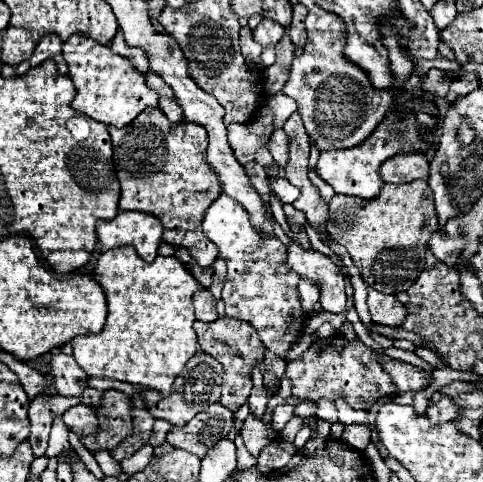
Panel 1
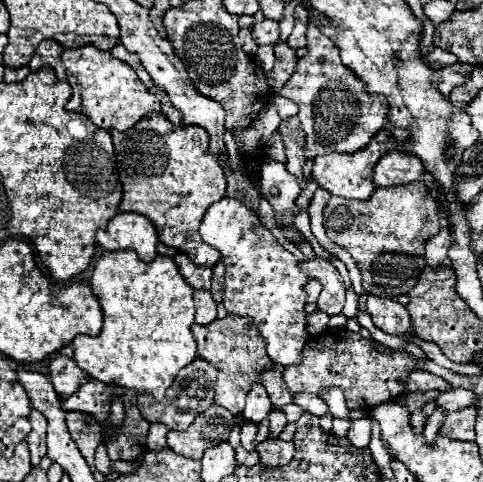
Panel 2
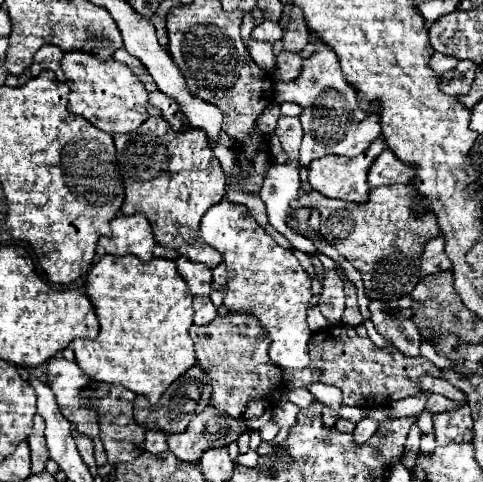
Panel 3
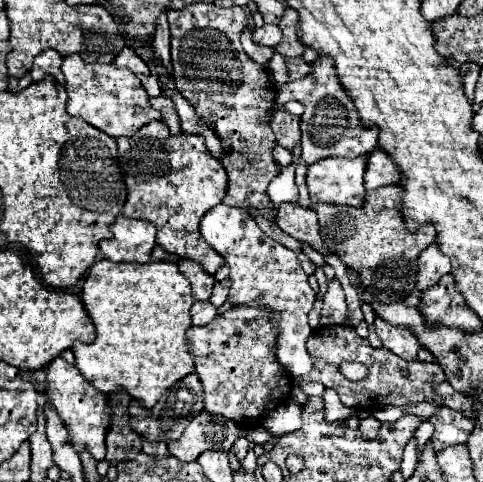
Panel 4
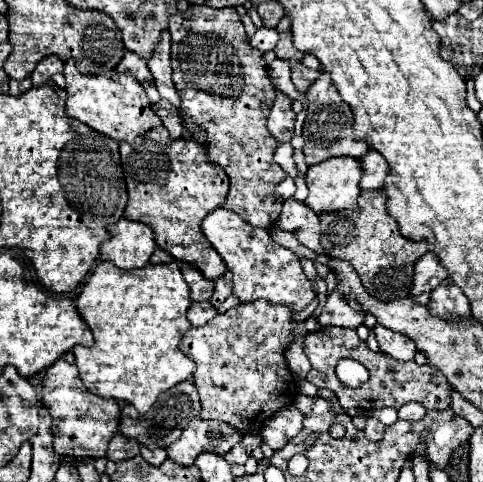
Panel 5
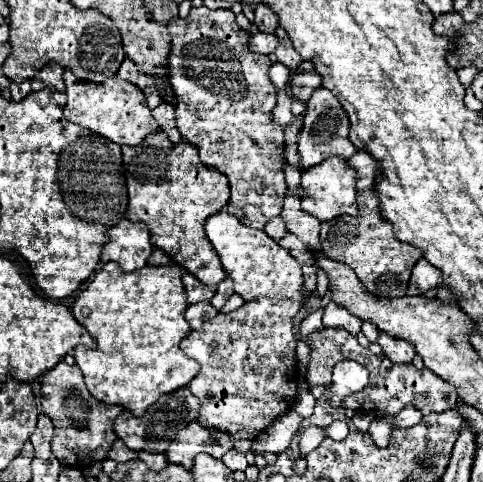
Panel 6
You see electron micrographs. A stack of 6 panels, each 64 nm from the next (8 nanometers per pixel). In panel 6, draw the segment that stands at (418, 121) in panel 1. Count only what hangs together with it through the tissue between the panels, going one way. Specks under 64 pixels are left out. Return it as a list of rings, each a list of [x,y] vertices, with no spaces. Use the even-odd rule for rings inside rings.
[[[328,158],[322,164],[316,164],[308,170],[302,170],[302,210],[320,222],[328,222],[332,218],[350,214],[356,216],[356,172],[346,164],[346,160],[340,158]]]

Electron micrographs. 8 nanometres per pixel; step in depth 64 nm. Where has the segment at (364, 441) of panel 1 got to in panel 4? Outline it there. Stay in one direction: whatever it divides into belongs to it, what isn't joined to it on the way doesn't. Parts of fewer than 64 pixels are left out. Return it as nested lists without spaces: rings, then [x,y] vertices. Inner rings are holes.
[[[370,416],[370,418],[364,418],[364,420],[360,422],[360,428],[358,428],[358,430],[362,432],[362,436],[364,436],[364,438],[374,440],[374,438],[378,436],[380,426],[382,426],[382,424],[380,424],[376,418],[372,418],[372,416]]]

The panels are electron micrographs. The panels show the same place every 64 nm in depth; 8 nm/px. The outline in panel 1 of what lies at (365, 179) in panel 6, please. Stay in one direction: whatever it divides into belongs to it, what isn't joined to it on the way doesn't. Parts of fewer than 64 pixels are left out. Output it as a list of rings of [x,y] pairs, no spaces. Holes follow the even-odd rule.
[[[396,154],[380,166],[380,178],[382,182],[390,182],[390,184],[414,182],[418,178],[426,180],[428,168],[430,164],[424,154]]]

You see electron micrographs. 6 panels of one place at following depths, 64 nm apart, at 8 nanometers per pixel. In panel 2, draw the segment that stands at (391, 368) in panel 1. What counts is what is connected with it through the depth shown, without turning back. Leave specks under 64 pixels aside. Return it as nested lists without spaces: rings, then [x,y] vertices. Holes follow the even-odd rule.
[[[416,370],[410,374],[408,378],[408,392],[418,392],[418,390],[440,390],[440,392],[450,392],[450,384],[444,382],[442,378],[424,372],[424,370]]]

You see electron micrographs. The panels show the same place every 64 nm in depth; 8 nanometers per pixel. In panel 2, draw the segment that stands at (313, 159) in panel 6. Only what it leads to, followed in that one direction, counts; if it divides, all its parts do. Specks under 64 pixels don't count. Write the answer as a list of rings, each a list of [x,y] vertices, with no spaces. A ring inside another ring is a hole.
[[[316,20],[308,22],[308,54],[298,60],[296,74],[288,80],[278,92],[284,98],[294,100],[300,106],[298,118],[302,130],[306,132],[304,156],[316,158],[330,152],[354,154],[364,148],[384,126],[386,126],[386,104],[372,102],[372,96],[366,94],[364,84],[340,62],[338,48],[330,38],[326,38]]]

